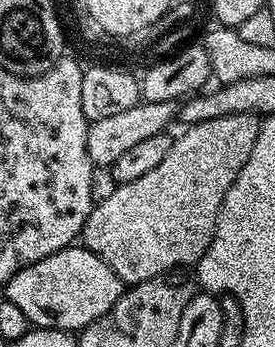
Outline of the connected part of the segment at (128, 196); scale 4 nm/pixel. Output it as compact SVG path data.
M254 113L225 115L212 121L189 124L185 128L186 132L174 139L168 157L164 157L156 169L144 173L144 177L136 177L136 181L117 184L111 195L103 199L101 196L95 202L82 230L81 242L100 256L126 285L148 281L175 269L186 269L189 263L190 266L197 264L198 259L204 257L214 236L220 205L224 205L224 197L228 189L232 189L232 181L236 181L240 169L244 169L244 161L248 161L252 154L259 126L259 116Z

